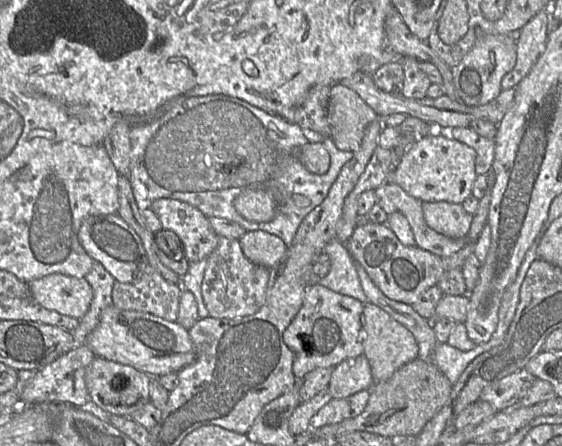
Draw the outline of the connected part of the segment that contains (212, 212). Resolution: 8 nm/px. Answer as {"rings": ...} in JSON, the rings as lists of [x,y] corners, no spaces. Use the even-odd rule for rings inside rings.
{"rings":[[[213,94],[207,96],[198,96],[198,97],[186,97],[180,99],[169,106],[164,110],[160,115],[154,119],[140,124],[131,126],[130,129],[130,142],[131,142],[131,154],[130,154],[130,174],[129,179],[131,181],[132,190],[136,203],[141,211],[151,208],[152,203],[159,198],[172,198],[180,201],[184,201],[198,208],[205,216],[209,217],[220,217],[225,218],[231,221],[234,221],[241,225],[243,228],[250,231],[263,230],[268,233],[274,234],[280,237],[285,244],[289,247],[295,234],[307,214],[309,214],[315,207],[320,205],[323,200],[326,198],[329,189],[332,184],[335,182],[338,170],[334,168],[333,164],[330,165],[328,171],[325,174],[317,175],[311,173],[306,167],[299,161],[299,159],[294,156],[293,149],[297,146],[302,146],[307,144],[309,141],[304,136],[302,127],[298,124],[288,122],[279,115],[271,114],[263,109],[260,109],[256,106],[249,104],[248,102],[239,99],[237,97],[231,97],[222,94]],[[251,187],[265,187],[268,190],[271,190],[274,196],[274,199],[277,204],[276,214],[271,221],[268,222],[254,222],[247,220],[242,215],[240,215],[234,206],[235,198],[245,189]]]}

